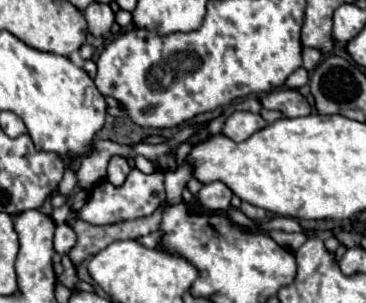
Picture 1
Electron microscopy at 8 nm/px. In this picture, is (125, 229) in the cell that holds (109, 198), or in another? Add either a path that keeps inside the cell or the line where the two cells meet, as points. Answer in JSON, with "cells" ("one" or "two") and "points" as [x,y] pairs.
{"cells":"two","points":[[77,208],[78,219],[101,226],[120,222],[121,220],[134,220],[135,218],[152,216],[153,212],[156,212],[159,208]]}

